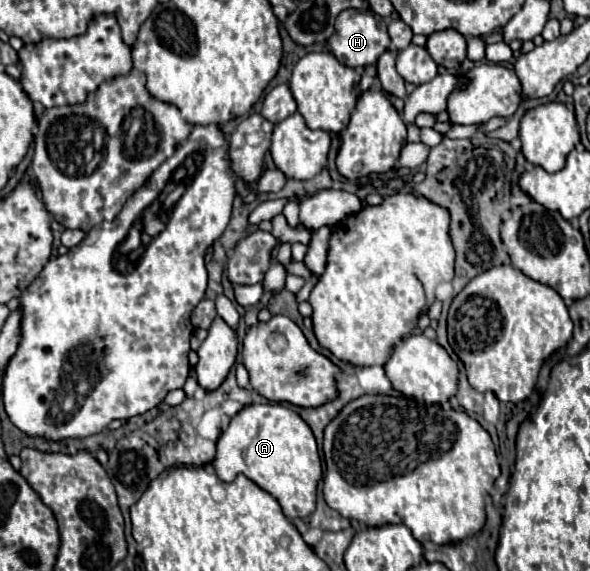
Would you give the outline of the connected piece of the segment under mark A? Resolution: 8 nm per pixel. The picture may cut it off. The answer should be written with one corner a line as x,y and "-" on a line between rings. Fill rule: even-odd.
264,403
264,405
248,405
240,413
236,413
228,425
228,429
220,435
216,443
216,457
214,469
222,481
232,481
238,473
244,473
252,479
258,487
268,491
280,505
288,519
308,517
316,507
316,487
322,477
322,463
316,447
316,439
312,435
310,425
298,417
296,411
278,403

